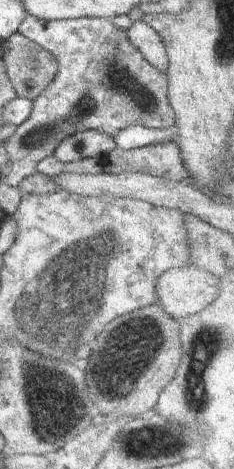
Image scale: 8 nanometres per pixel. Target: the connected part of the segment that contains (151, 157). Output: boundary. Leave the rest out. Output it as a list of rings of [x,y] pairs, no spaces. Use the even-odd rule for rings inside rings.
[[[174,143],[146,146],[135,152],[117,148],[109,155],[109,163],[103,165],[104,174],[140,171],[165,180],[184,181],[188,177],[180,149]]]

